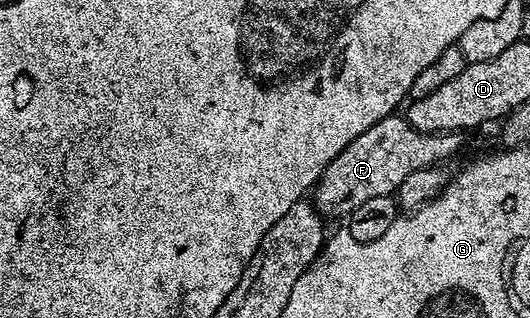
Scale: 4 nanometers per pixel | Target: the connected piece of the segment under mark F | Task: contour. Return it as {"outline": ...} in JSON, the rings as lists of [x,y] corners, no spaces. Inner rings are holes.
{"outline":[[[390,114],[384,116],[375,126],[371,126],[363,134],[359,134],[346,146],[340,154],[335,157],[329,165],[321,172],[321,179],[315,185],[317,200],[315,207],[322,217],[329,216],[348,217],[349,213],[355,210],[367,198],[379,198],[380,196],[393,196],[415,170],[424,168],[436,168],[444,165],[444,160],[449,160],[461,148],[461,132],[420,132],[409,125],[408,120],[401,114]]]}

